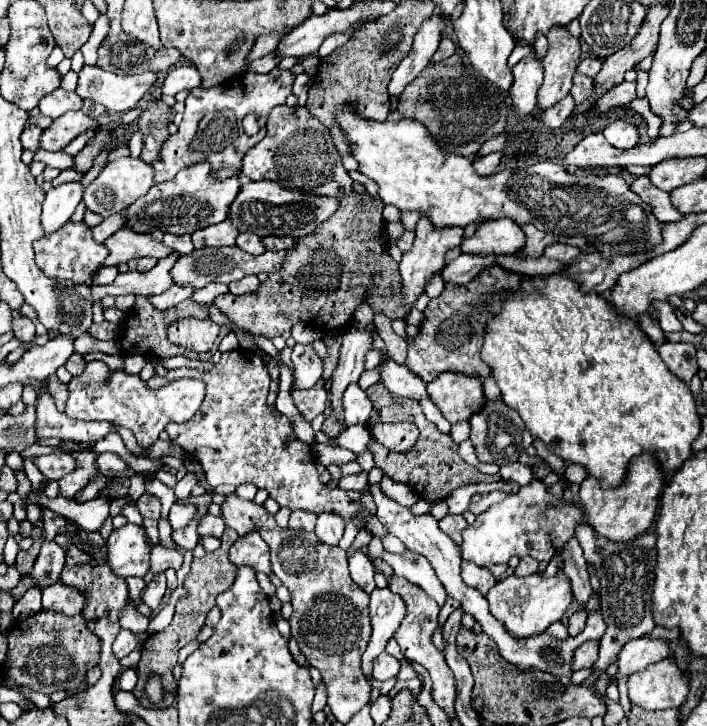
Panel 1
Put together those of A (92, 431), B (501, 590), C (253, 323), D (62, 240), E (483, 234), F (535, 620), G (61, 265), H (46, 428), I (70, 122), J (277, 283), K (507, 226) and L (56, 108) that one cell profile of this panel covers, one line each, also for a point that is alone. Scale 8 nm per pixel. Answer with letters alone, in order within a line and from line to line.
A H
B F
C J
D G
E K
I
L

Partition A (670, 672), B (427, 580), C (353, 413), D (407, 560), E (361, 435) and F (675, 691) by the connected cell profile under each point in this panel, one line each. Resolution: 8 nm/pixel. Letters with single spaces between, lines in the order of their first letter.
A F
B D
C
E

